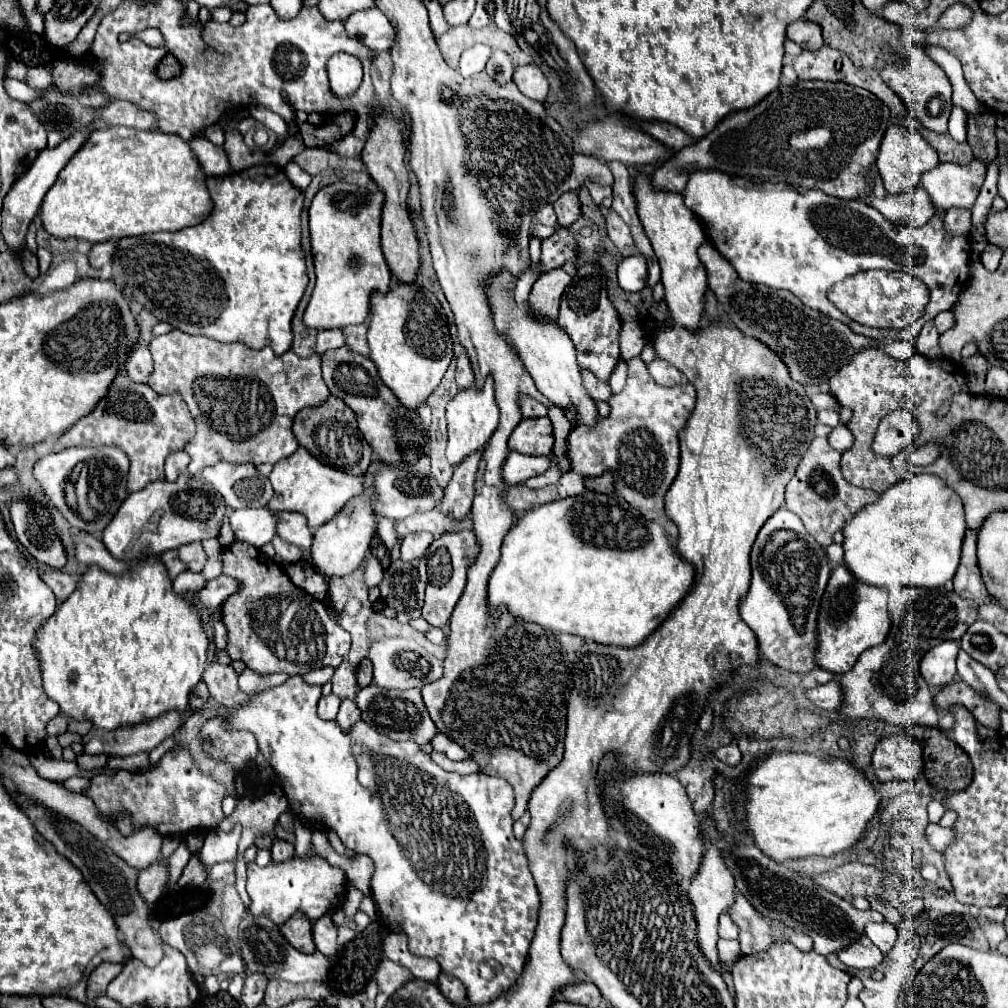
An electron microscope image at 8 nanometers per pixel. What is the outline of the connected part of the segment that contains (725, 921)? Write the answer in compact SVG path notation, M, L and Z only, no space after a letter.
M720 914L720 938L726 940L738 940L740 938L740 928L736 924L732 924L730 918L726 918L726 914Z

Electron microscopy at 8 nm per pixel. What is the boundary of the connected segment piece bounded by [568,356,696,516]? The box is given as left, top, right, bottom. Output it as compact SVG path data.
M640 356L624 362L628 368L624 390L610 396L610 414L606 418L598 418L594 426L580 424L570 430L568 458L572 470L588 478L598 478L604 470L612 470L618 496L648 516L664 510L664 494L678 474L678 434L696 406L696 388L686 380L672 388L656 384Z

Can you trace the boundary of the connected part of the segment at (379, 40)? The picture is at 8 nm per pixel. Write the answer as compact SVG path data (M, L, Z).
M378 8L354 12L348 20L344 20L344 28L350 38L360 40L370 50L388 50L394 34L388 18Z

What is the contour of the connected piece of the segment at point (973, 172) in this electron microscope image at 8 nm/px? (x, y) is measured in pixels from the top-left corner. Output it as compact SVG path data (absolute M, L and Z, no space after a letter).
M972 160L968 166L946 162L924 172L920 184L940 212L950 208L970 210L980 194L984 174L986 166L978 160Z

